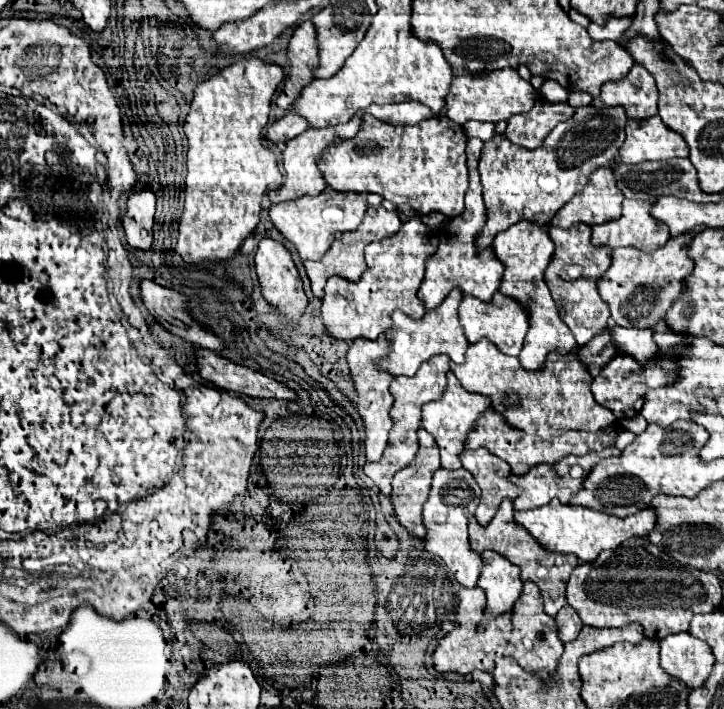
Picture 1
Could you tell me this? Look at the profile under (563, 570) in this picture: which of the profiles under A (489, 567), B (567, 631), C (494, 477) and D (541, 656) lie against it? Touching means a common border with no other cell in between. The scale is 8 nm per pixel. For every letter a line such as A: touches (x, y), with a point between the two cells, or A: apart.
A: touches (507, 560)
B: touches (559, 610)
C: touches (495, 513)
D: touches (541, 597)

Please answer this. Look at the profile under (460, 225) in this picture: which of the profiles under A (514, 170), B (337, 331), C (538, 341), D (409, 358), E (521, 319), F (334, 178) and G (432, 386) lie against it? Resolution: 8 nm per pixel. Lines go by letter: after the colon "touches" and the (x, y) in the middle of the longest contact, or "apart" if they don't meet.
A: touches (483, 201)
B: touches (424, 274)
C: touches (501, 264)
D: touches (446, 296)
E: touches (480, 298)
F: touches (468, 180)
G: apart

